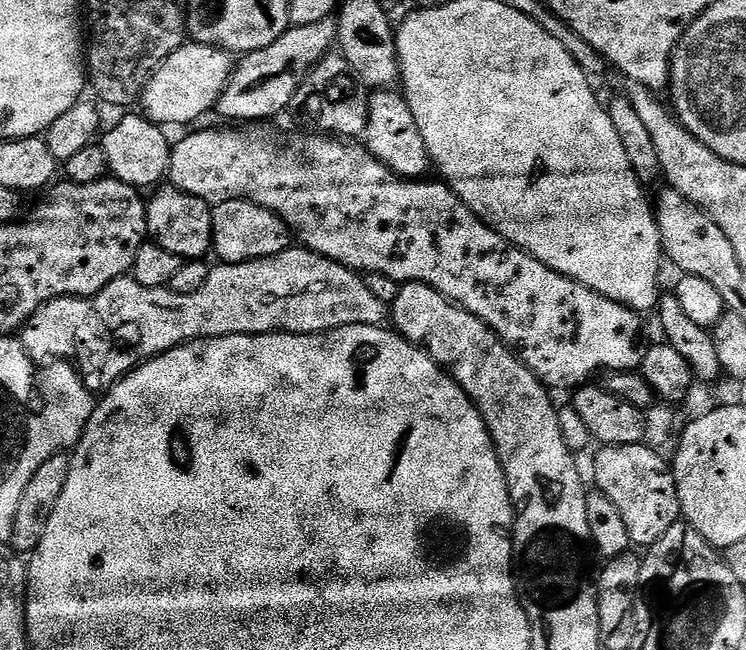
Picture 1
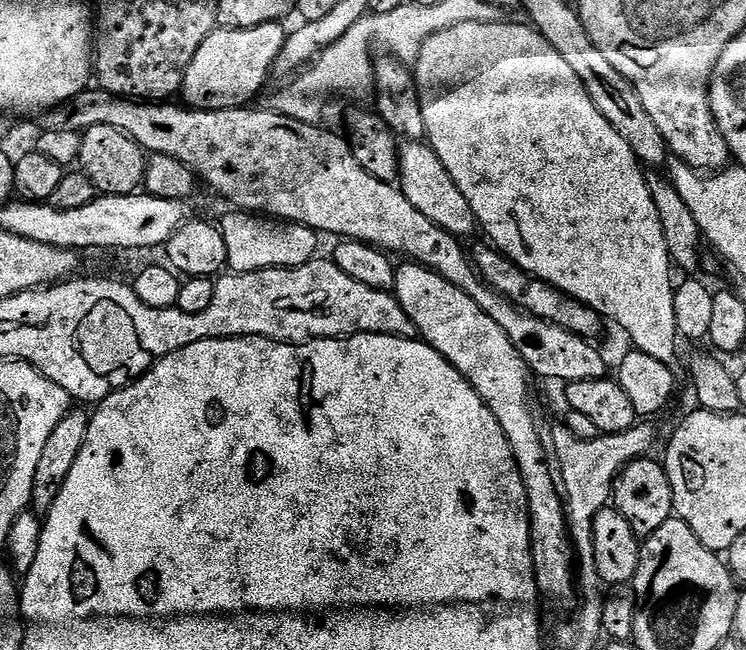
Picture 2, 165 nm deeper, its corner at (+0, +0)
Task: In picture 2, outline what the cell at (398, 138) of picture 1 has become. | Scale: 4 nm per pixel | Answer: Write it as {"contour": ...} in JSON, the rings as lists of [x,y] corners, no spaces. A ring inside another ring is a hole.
{"contour":[[[409,140],[401,143],[398,187],[421,214],[426,214],[434,226],[446,230],[451,236],[465,238],[472,231],[477,231],[476,215],[474,210],[470,210],[470,202],[466,202],[462,190],[454,186],[454,178],[450,178],[450,174],[446,174],[446,166],[442,166],[442,158],[434,154],[427,142]]]}

